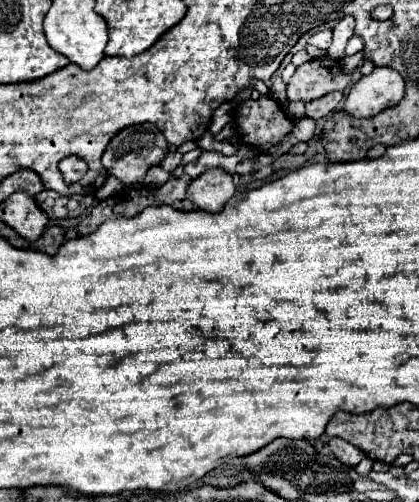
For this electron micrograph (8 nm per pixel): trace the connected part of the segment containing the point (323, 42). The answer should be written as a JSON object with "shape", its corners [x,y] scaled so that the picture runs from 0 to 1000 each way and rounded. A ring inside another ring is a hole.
{"shape":[[[790,58],[757,62],[752,70],[742,70],[733,78],[733,86],[747,90],[747,94],[761,94],[761,98],[785,98],[785,90],[790,90]]]}

